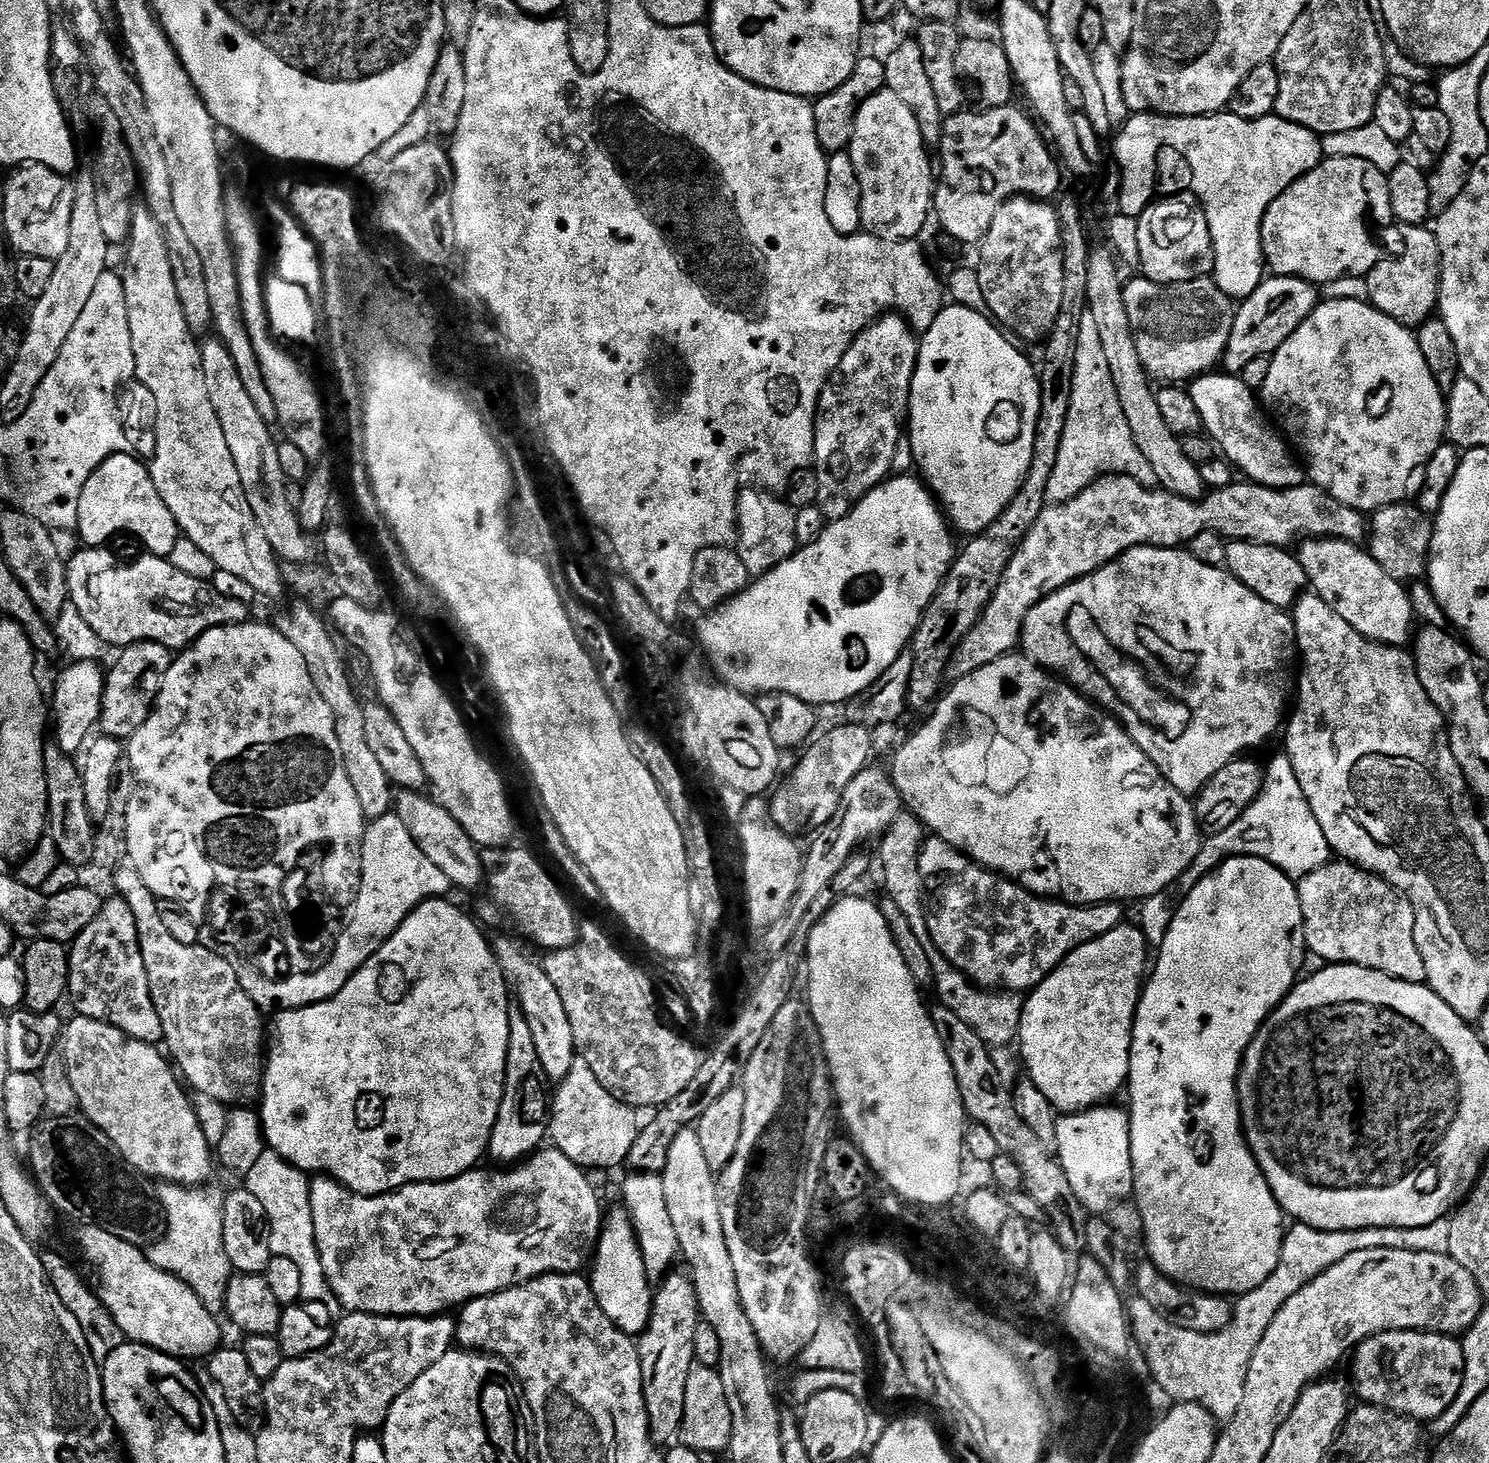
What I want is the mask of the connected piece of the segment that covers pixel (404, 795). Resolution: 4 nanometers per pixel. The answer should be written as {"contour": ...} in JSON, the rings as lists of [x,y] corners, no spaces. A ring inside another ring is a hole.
{"contour":[[[397,791],[394,796],[394,815],[402,820],[410,832],[410,838],[414,838],[418,844],[418,850],[422,850],[422,854],[426,854],[426,858],[430,858],[430,862],[434,862],[434,866],[446,874],[452,885],[457,889],[476,888],[479,884],[481,887],[485,883],[484,864],[480,861],[481,849],[470,838],[470,834],[466,834],[466,830],[462,830],[462,826],[450,818],[442,805],[425,796],[420,792]]]}

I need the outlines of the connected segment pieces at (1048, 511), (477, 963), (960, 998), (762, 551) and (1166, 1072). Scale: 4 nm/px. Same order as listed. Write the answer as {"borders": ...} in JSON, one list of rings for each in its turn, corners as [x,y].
{"borders":[[[[1109,474],[1095,480],[1089,488],[1082,490],[1082,494],[1065,504],[1048,504],[1042,514],[1038,514],[1038,522],[1030,526],[1030,534],[1026,534],[1014,558],[1010,558],[1010,566],[1006,566],[1006,574],[1002,574],[1002,582],[998,582],[998,590],[994,590],[986,610],[978,618],[970,634],[966,634],[966,638],[962,638],[962,642],[954,650],[948,663],[947,679],[952,682],[961,680],[974,674],[974,670],[982,670],[982,666],[1009,655],[1019,645],[1026,614],[1030,614],[1034,605],[1075,580],[1094,574],[1099,568],[1106,566],[1111,560],[1118,559],[1132,548],[1178,548],[1188,545],[1203,532],[1213,532],[1228,542],[1245,540],[1251,544],[1265,544],[1271,548],[1285,550],[1291,549],[1292,543],[1295,545],[1305,538],[1351,542],[1365,539],[1365,513],[1338,502],[1316,484],[1305,482],[1293,488],[1267,488],[1261,484],[1243,483],[1233,482],[1228,488],[1209,491],[1203,500],[1198,501],[1145,486],[1129,476]]],[[[437,898],[435,900],[425,900],[424,903],[419,904],[402,922],[402,926],[398,926],[398,930],[386,941],[382,946],[382,950],[378,950],[378,954],[374,954],[374,958],[370,958],[370,962],[366,962],[366,966],[362,966],[362,970],[358,970],[358,974],[354,974],[354,978],[350,978],[350,982],[346,982],[346,986],[342,986],[342,990],[337,996],[332,996],[328,1000],[311,1004],[305,1008],[291,1008],[285,1012],[277,1011],[275,1013],[276,1017],[270,1020],[270,1031],[266,1036],[264,1086],[258,1101],[258,1115],[260,1117],[260,1125],[264,1128],[265,1145],[271,1151],[277,1152],[287,1164],[292,1164],[296,1167],[299,1172],[327,1174],[352,1192],[357,1192],[363,1196],[382,1196],[385,1192],[395,1192],[397,1188],[404,1188],[407,1184],[437,1184],[440,1180],[458,1178],[463,1172],[471,1172],[473,1168],[477,1167],[481,1163],[480,1159],[485,1159],[488,1143],[494,1130],[494,1122],[498,1118],[498,1110],[502,1106],[502,1094],[504,1093],[504,1083],[506,1082],[506,1058],[508,1057],[508,1047],[510,1046],[510,1018],[508,1017],[510,989],[504,982],[504,975],[498,966],[495,954],[492,952],[489,937],[487,935],[484,937],[480,933],[479,926],[466,913],[459,912],[454,905],[447,904],[448,902],[447,899]]],[[[928,948],[929,960],[932,963],[934,989],[940,995],[939,1003],[945,1008],[954,1010],[966,1026],[970,1026],[992,1048],[1011,1045],[1020,1035],[1020,1023],[1024,1013],[1025,997],[1023,995],[1000,990],[977,988],[968,977],[960,973],[937,948]]],[[[748,486],[736,497],[734,528],[738,533],[738,540],[740,536],[738,553],[742,562],[745,563],[749,577],[764,575],[783,560],[790,559],[792,553],[797,551],[798,545],[794,534],[795,521],[795,511],[788,505],[787,500],[767,490]]],[[[1237,856],[1220,862],[1212,873],[1201,875],[1197,884],[1187,889],[1188,897],[1179,901],[1172,914],[1166,938],[1158,949],[1154,967],[1147,977],[1136,1007],[1136,1025],[1132,1027],[1132,1049],[1130,1050],[1130,1070],[1128,1071],[1128,1125],[1130,1126],[1130,1150],[1134,1166],[1134,1203],[1140,1211],[1144,1223],[1143,1243],[1148,1243],[1147,1259],[1163,1276],[1171,1278],[1175,1284],[1189,1290],[1208,1292],[1211,1296],[1239,1298],[1250,1290],[1258,1290],[1280,1261],[1286,1235],[1286,1213],[1274,1198],[1248,1140],[1244,1136],[1244,1123],[1240,1117],[1240,1095],[1236,1082],[1240,1078],[1240,1067],[1244,1061],[1250,1042],[1258,1030],[1268,1020],[1268,1015],[1288,997],[1288,993],[1298,983],[1296,963],[1300,960],[1300,948],[1305,947],[1304,919],[1298,898],[1298,884],[1293,877],[1270,862],[1257,856]]]]}

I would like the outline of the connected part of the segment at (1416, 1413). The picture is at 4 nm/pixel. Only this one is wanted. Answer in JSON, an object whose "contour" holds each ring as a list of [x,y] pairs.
{"contour":[[[1380,1332],[1366,1338],[1354,1349],[1351,1387],[1365,1404],[1410,1416],[1413,1420],[1430,1422],[1438,1418],[1458,1398],[1464,1377],[1464,1345],[1459,1339],[1443,1332]]]}

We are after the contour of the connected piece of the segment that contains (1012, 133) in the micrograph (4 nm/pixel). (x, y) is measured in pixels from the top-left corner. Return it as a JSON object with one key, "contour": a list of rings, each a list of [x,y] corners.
{"contour":[[[1016,107],[984,108],[979,110],[980,112],[961,110],[943,121],[944,129],[938,145],[938,176],[939,179],[940,176],[944,179],[944,184],[937,183],[934,188],[934,216],[935,219],[936,216],[940,219],[943,231],[951,236],[953,241],[960,243],[961,240],[964,244],[979,245],[990,230],[990,222],[994,220],[998,206],[1014,196],[1026,196],[1037,202],[1048,202],[1061,191],[1062,168],[1053,149],[1033,119],[1030,116],[1028,118]]]}

